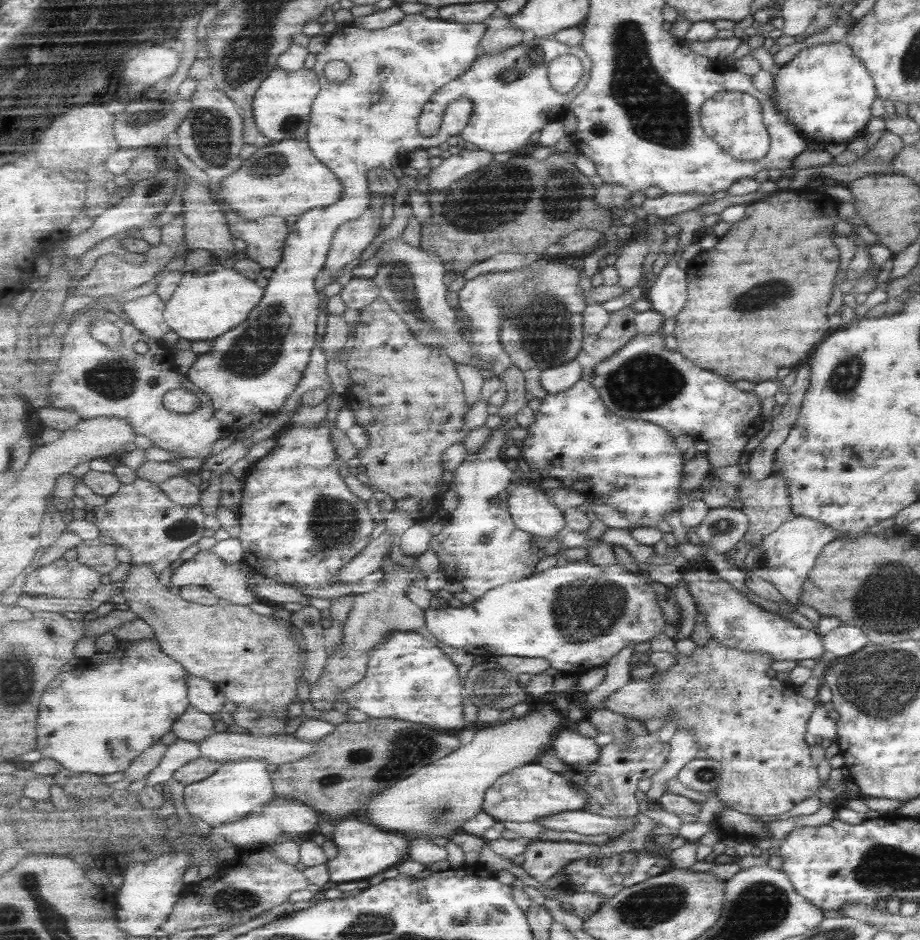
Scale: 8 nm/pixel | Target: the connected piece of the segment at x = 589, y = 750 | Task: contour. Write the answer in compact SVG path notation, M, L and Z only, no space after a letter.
M574 727L564 728L555 739L555 754L568 765L589 766L599 760L602 747L593 738L582 736Z

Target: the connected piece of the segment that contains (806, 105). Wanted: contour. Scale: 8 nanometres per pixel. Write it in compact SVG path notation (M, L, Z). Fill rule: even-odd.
M833 42L833 44L821 44L813 48L805 47L796 57L783 65L774 78L774 95L772 101L775 107L787 117L787 121L799 130L803 138L819 138L829 144L843 144L847 140L856 138L860 132L864 132L867 124L873 120L871 106L878 97L878 89L866 64L855 56L855 52L849 44Z

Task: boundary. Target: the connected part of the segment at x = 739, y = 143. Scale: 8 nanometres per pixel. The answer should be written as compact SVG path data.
M723 91L706 100L702 106L701 123L705 132L731 152L737 160L761 160L769 152L769 132L763 124L763 107L757 98L741 91Z

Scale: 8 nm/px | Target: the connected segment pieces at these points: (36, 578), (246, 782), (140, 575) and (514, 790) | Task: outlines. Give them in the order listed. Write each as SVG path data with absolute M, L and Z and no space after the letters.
M60 558L31 570L25 577L22 593L51 598L89 598L102 585L102 574L78 559Z
M254 758L225 762L213 776L195 784L184 785L184 806L188 814L214 828L259 812L266 802L277 798L267 764L266 760Z
M131 564L126 577L121 583L123 597L128 609L136 616L148 622L154 630L163 652L178 660L193 676L209 680L224 689L224 695L237 707L247 710L260 710L265 716L284 716L289 706L299 701L299 682L305 679L305 661L307 650L302 651L301 644L293 632L292 622L276 619L253 612L249 606L228 602L215 605L201 605L184 600L180 595L171 594L168 586L161 584L150 566Z
M538 763L528 764L527 766L522 766L521 768L516 768L505 774L487 791L486 800L483 805L482 810L487 811L496 822L538 822L546 816L555 816L556 814L561 814L565 811L581 811L583 808L588 807L588 802L590 798L588 794L575 783L568 780L558 772L545 765Z

